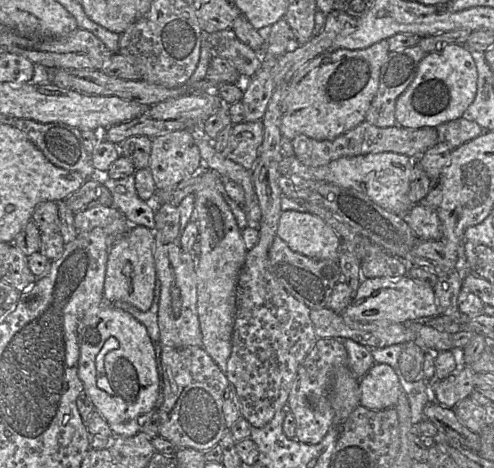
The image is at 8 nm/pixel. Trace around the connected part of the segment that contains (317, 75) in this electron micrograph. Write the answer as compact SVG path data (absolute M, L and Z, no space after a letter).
M381 40L364 49L328 51L308 62L289 82L286 111L280 127L282 136L289 140L298 135L333 140L365 121L388 54L389 41Z

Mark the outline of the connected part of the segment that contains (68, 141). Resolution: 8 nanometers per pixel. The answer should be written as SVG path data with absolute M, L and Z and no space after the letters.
M24 118L16 120L14 127L22 131L55 166L79 172L86 180L97 175L91 156L84 147L81 132L76 127Z

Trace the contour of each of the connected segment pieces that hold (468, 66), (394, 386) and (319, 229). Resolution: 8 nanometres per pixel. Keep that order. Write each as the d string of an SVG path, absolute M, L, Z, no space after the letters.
M449 44L426 54L416 76L396 102L396 125L410 129L439 127L463 116L477 93L478 73L471 51L460 44Z
M375 363L360 379L360 405L370 410L395 408L401 385L393 368Z
M294 210L282 211L276 235L297 253L313 259L338 260L341 239L316 215Z

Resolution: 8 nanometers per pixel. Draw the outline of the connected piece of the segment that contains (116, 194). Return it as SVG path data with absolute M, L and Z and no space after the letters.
M106 174L101 178L111 192L111 207L121 211L131 225L141 225L155 230L156 205L139 198L135 187L135 174L117 180L109 178Z

